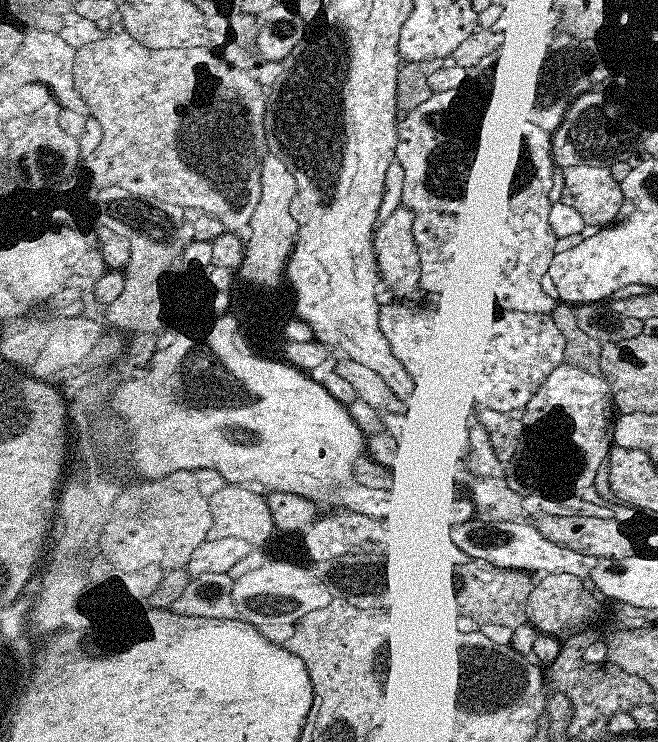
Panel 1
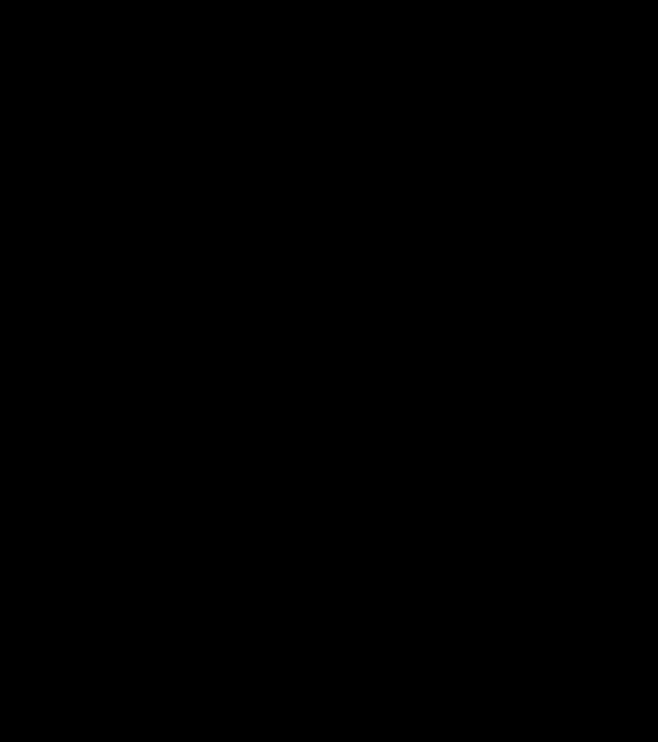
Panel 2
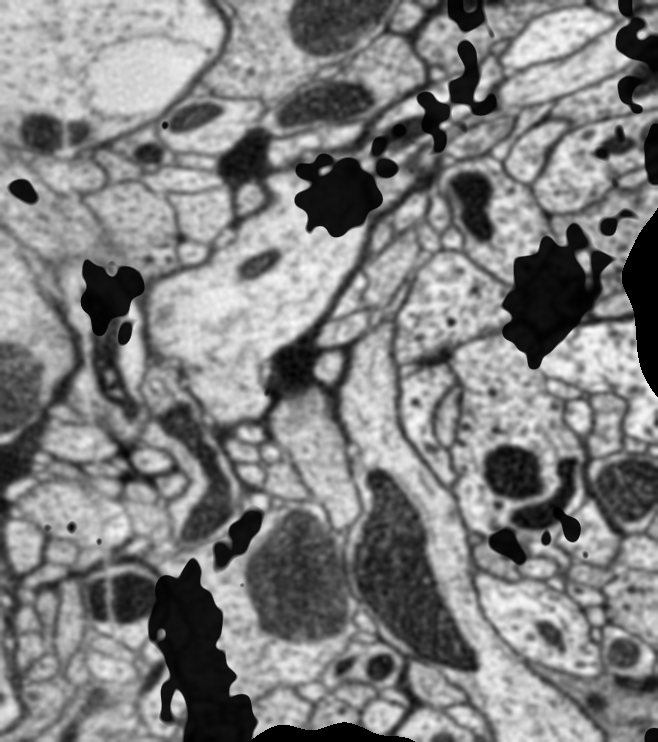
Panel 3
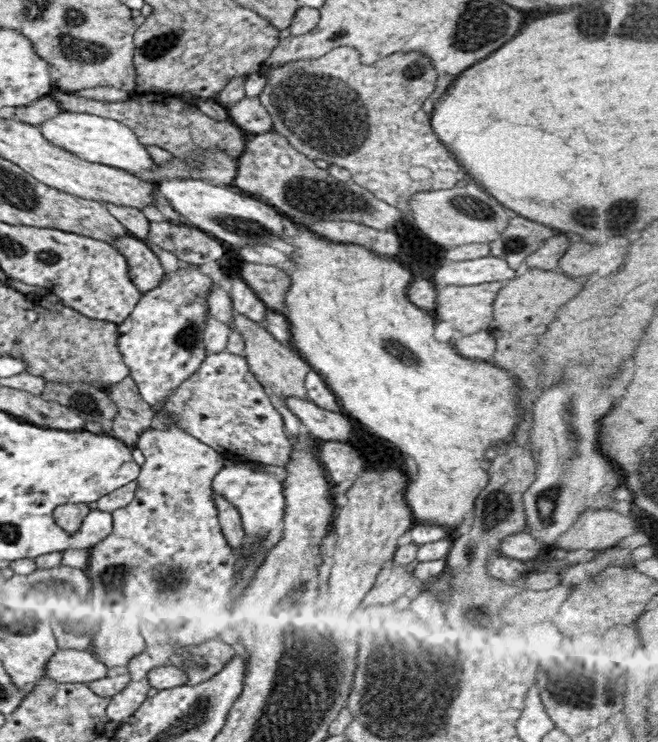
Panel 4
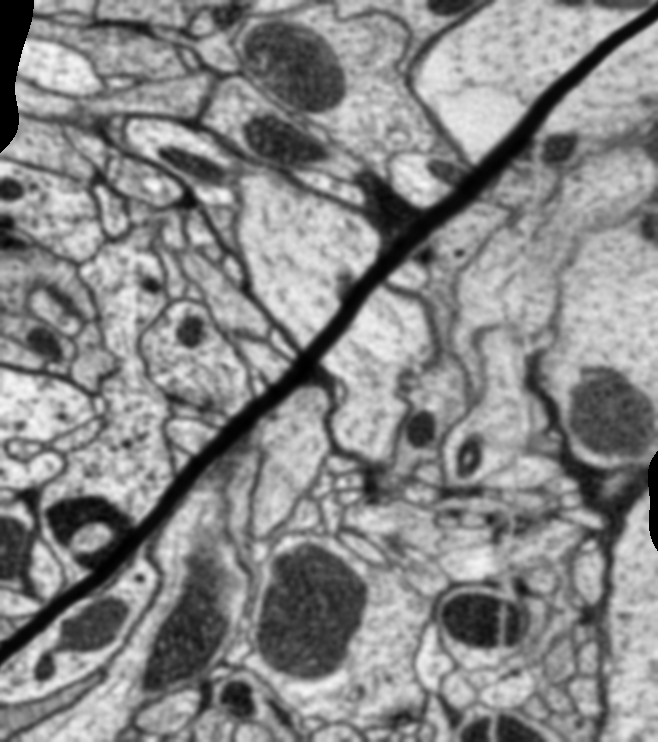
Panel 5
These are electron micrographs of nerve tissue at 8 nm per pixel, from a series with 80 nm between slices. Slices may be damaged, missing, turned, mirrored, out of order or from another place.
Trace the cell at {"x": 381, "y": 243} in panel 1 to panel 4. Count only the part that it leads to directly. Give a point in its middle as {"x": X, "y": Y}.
{"x": 229, "y": 517}

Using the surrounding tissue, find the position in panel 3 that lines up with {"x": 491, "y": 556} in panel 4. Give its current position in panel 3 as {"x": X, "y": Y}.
{"x": 190, "y": 466}

